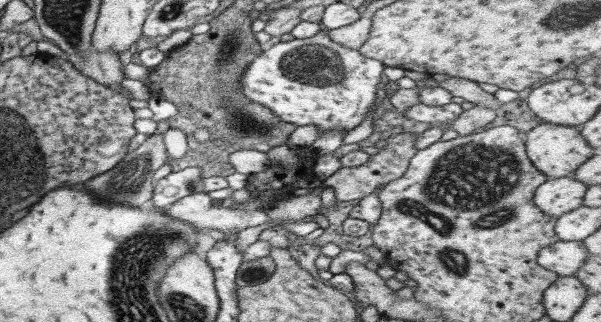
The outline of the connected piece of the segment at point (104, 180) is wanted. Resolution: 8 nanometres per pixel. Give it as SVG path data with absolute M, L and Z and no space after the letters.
M159 132L147 135L135 150L128 151L126 159L121 159L108 172L87 180L81 188L105 203L124 203L133 209L147 206L152 196L152 187L155 184L153 173L159 166L166 164L167 153L165 153L162 138L163 136Z

